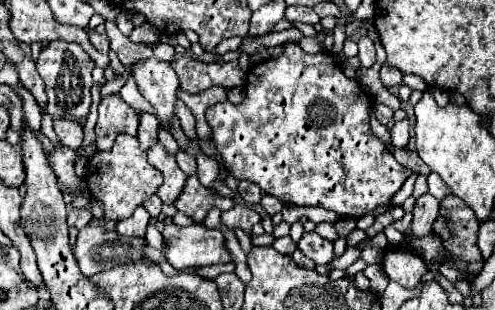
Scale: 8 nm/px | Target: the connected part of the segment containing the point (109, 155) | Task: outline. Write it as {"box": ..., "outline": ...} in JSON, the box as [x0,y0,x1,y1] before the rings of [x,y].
{"box":[84,135,160,221],"outline":[[[118,135],[110,151],[96,151],[86,165],[84,181],[90,197],[102,205],[106,221],[128,219],[138,205],[152,197],[160,187],[160,173],[146,161],[146,151],[140,149],[138,139],[130,135]]]}

